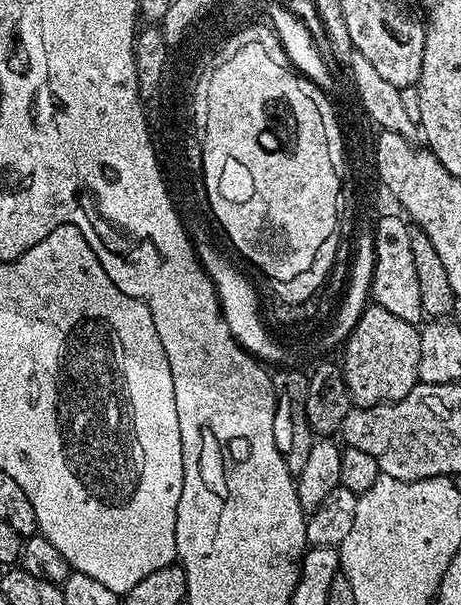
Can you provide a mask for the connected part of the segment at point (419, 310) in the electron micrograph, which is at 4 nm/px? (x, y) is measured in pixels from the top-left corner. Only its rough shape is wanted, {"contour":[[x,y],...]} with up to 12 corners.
{"contour":[[374,221],[370,299],[418,325],[425,313],[408,221]]}

